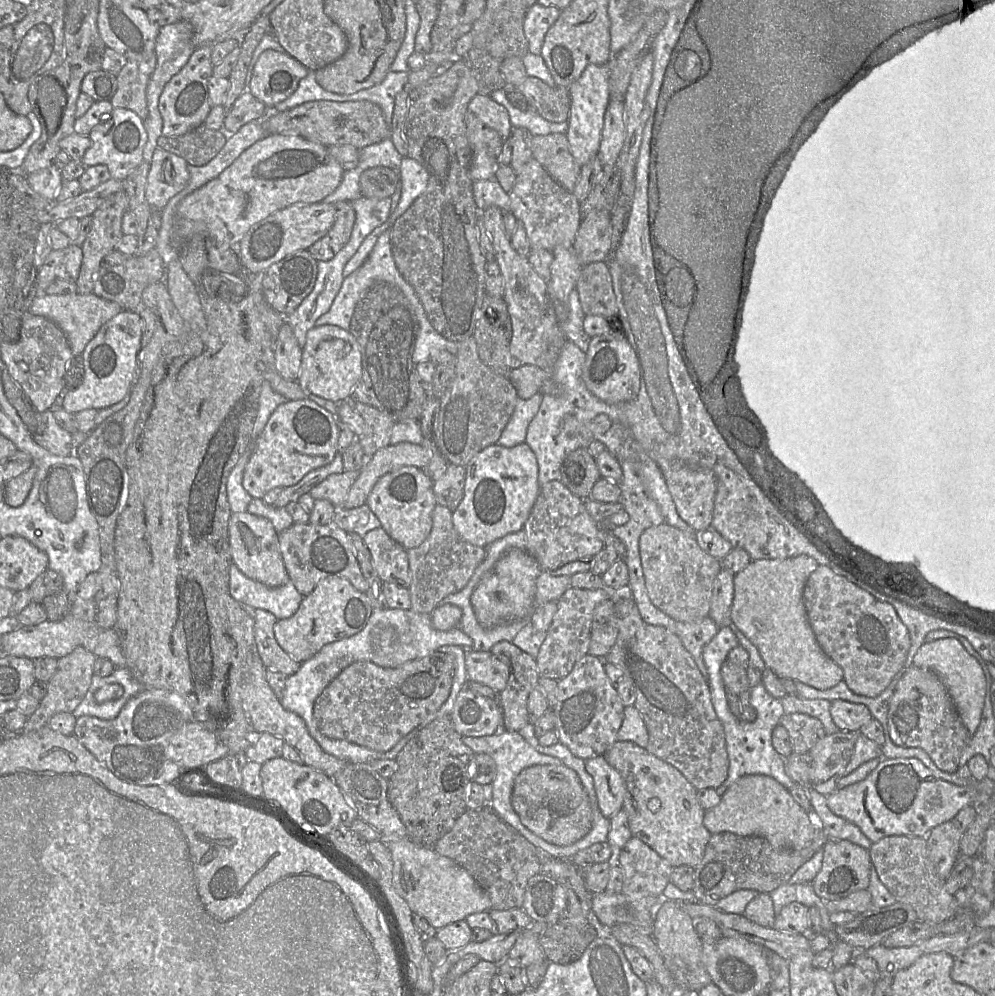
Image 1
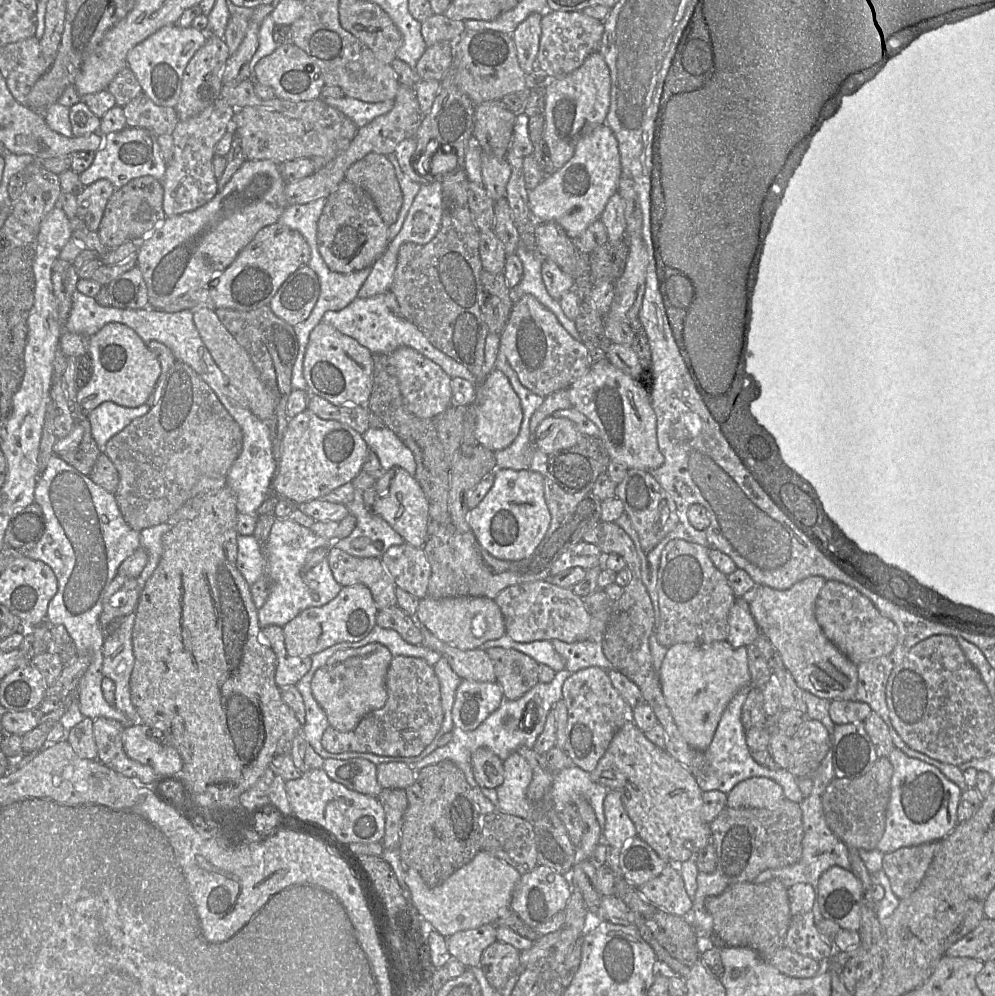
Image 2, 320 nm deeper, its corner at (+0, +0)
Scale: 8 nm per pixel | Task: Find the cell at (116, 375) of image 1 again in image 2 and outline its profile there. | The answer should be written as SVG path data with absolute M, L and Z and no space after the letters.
M118 322L106 324L88 337L88 353L93 375L89 383L76 394L76 403L84 412L92 411L107 401L128 408L139 407L148 401L157 385L161 366L157 357L133 329Z

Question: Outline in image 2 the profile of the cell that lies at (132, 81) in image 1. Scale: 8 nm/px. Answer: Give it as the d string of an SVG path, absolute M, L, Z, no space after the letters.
M145 92L123 106L127 126L143 127L159 136L171 134L179 116L174 107L156 104Z

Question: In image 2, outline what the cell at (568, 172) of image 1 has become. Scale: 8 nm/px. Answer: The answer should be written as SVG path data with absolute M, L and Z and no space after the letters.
M597 51L592 53L585 62L575 71L569 73L564 76L560 76L557 78L547 79L543 78L543 80L539 83L545 83L545 141L549 148L549 153L551 157L551 161L555 170L562 168L574 155L575 148L577 143L590 132L592 132L596 127L605 124L606 118L609 112L609 107L611 103L611 77L610 77L610 69L605 62L602 54Z

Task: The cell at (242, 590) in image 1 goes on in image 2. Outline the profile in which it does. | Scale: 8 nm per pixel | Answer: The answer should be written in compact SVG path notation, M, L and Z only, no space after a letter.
M288 518L276 519L263 546L253 534L237 536L236 567L245 581L251 586L262 575L268 578L269 594L257 614L261 628L270 625L282 628L303 610L323 606L339 593L342 586L335 581L326 558L308 572L302 570L307 556L318 547L333 547L333 540L320 537Z

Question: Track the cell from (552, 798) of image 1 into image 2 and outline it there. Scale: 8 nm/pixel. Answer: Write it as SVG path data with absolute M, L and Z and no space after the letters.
M634 721L625 723L615 733L590 778L620 793L637 836L668 864L678 866L694 858L711 842L709 824L702 818L703 792L695 777L664 749L654 745Z

